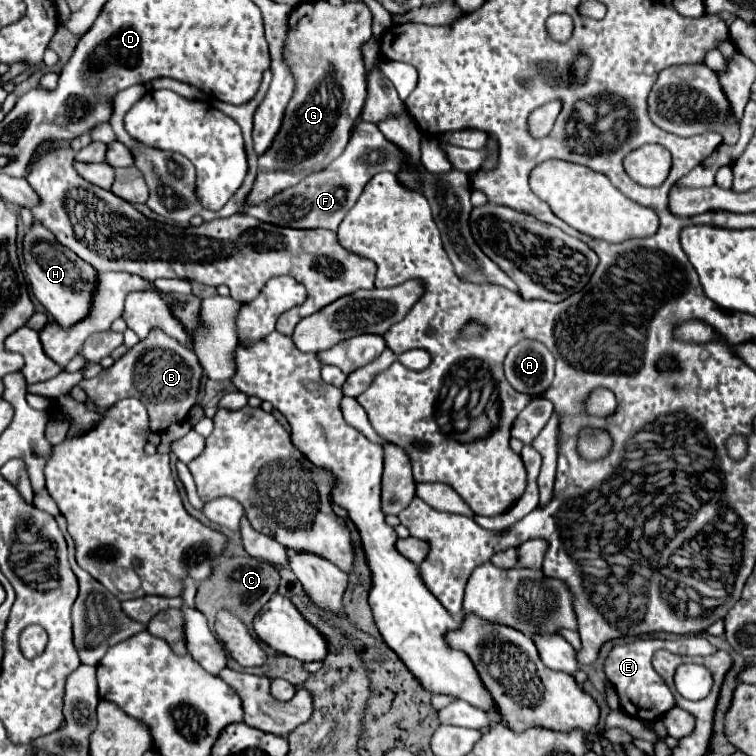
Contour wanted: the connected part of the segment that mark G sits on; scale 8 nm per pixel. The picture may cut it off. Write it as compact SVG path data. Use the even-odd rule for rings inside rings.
M321 1L321 3L299 3L295 7L291 15L291 25L289 25L285 59L297 79L297 91L293 99L289 101L283 127L273 147L265 155L259 157L259 173L257 173L255 187L249 195L249 201L257 203L257 201L277 195L279 191L287 187L297 185L307 175L315 171L323 171L335 157L343 153L351 135L351 127L357 115L361 113L365 97L367 97L361 45L369 41L373 35L371 21L373 21L373 15L365 3L345 3L341 7L335 7L327 1Z

